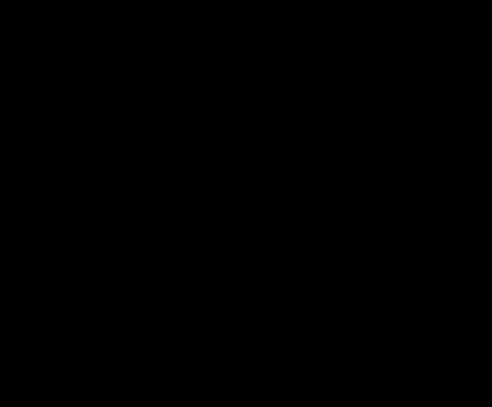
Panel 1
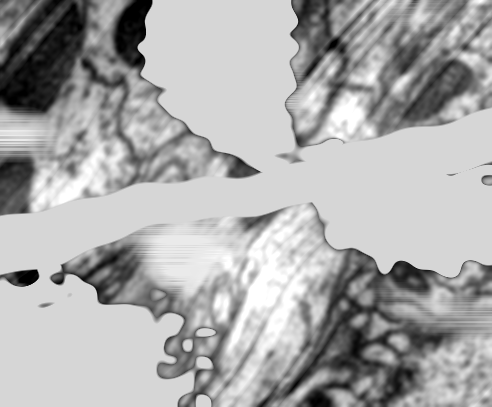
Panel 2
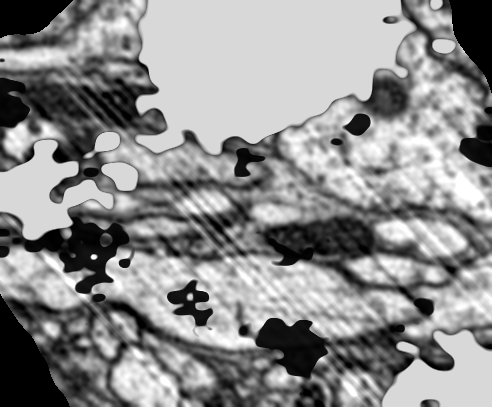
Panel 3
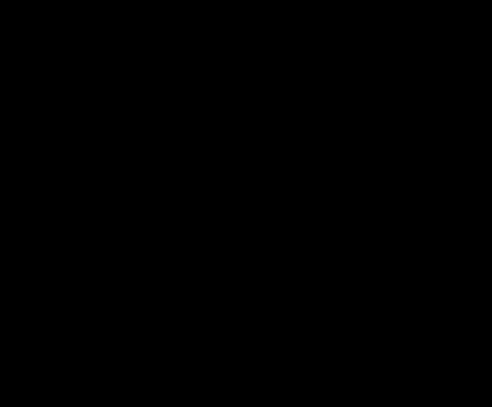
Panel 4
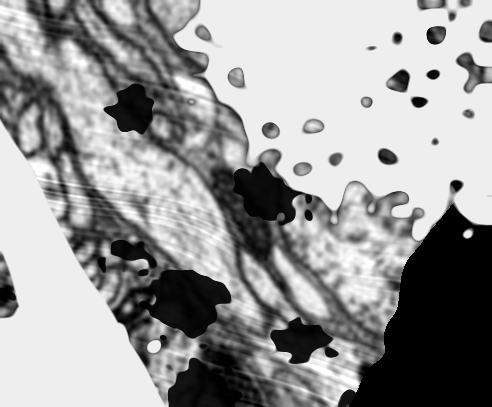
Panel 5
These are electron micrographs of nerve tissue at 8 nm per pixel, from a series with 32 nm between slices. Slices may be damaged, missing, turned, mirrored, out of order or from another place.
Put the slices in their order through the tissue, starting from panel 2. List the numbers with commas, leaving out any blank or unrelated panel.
2, 5, 3

